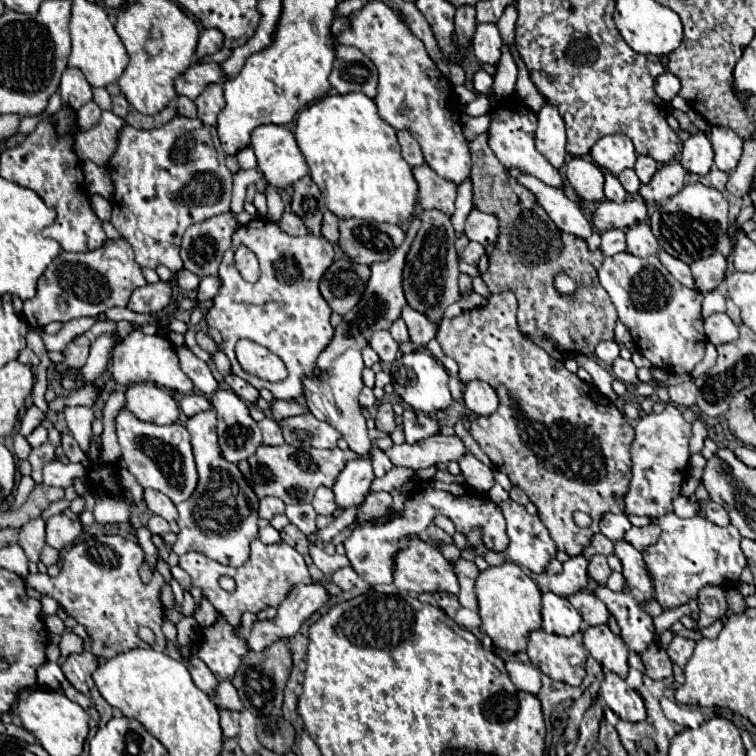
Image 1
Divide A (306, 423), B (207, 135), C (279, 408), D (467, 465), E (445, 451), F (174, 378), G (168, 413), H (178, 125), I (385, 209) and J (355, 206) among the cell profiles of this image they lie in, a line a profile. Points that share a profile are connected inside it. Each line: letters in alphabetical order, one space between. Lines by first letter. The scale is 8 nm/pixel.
A
B H
C
D
E
F
G
I J

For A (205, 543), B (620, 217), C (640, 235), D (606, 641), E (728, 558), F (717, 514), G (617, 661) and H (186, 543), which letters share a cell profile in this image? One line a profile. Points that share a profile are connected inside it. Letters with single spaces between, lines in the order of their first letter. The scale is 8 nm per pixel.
A H
B
C
D G
E
F

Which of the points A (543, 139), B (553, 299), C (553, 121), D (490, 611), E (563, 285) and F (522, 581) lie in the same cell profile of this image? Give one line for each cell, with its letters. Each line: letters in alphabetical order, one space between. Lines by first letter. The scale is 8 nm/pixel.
A C
B
D F
E

